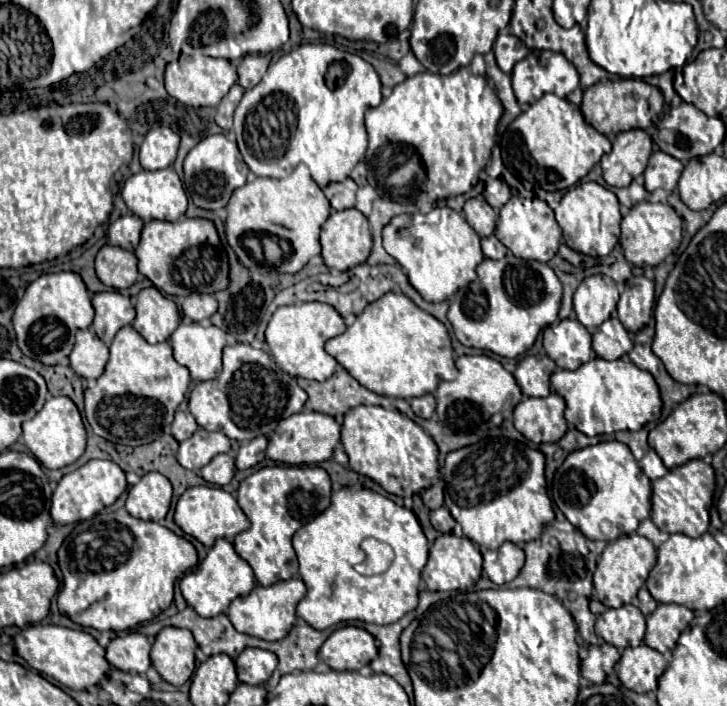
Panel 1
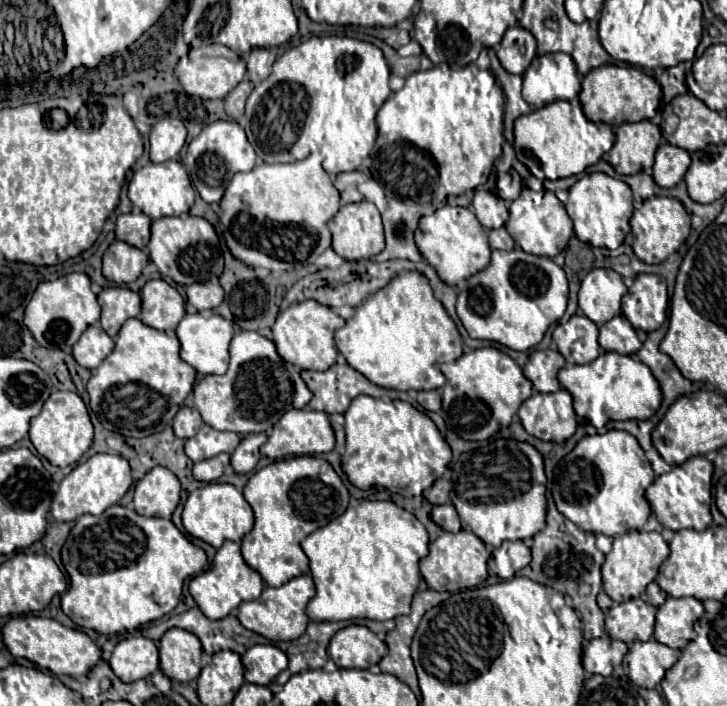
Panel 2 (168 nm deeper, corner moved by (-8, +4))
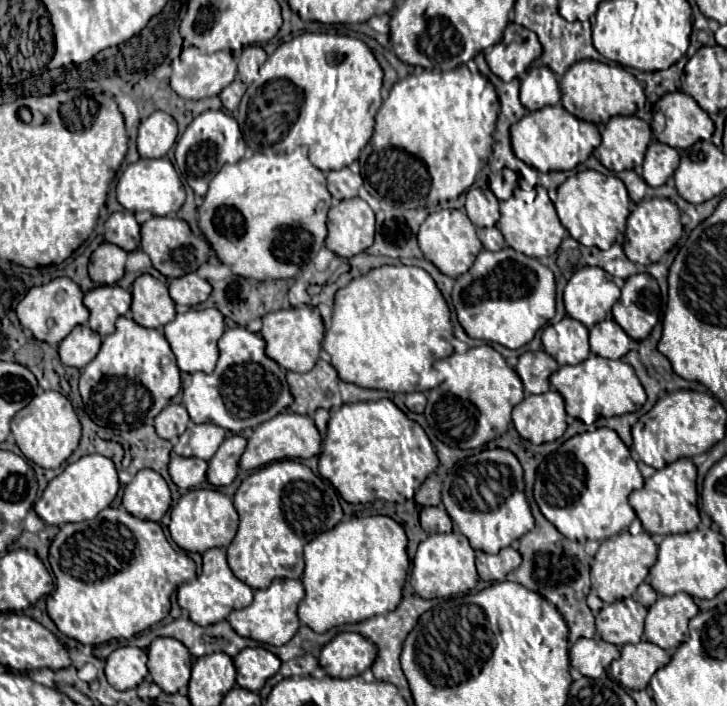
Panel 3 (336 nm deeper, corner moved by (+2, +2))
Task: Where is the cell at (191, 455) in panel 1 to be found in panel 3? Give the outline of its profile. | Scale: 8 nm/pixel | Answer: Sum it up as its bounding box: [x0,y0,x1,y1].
[173,424,225,460]

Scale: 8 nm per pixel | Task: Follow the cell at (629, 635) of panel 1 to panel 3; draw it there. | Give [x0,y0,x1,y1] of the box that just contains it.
[595,598,647,646]

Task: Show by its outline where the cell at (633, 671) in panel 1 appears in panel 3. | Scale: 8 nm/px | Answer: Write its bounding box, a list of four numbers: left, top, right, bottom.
[609,642,671,690]

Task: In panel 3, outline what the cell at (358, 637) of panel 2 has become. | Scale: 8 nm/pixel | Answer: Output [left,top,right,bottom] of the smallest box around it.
[319,632,375,678]

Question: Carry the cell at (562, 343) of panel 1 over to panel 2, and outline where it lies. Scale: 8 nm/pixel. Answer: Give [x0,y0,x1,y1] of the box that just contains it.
[552,314,599,364]

